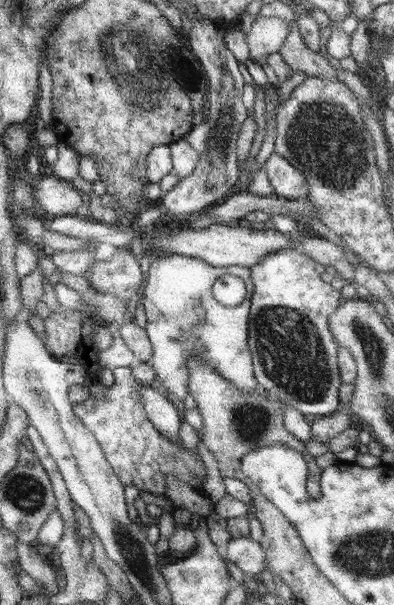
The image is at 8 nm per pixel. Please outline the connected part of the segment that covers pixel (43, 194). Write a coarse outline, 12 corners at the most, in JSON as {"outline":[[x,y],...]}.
{"outline":[[53,175],[37,181],[40,217],[77,215],[87,197]]}

